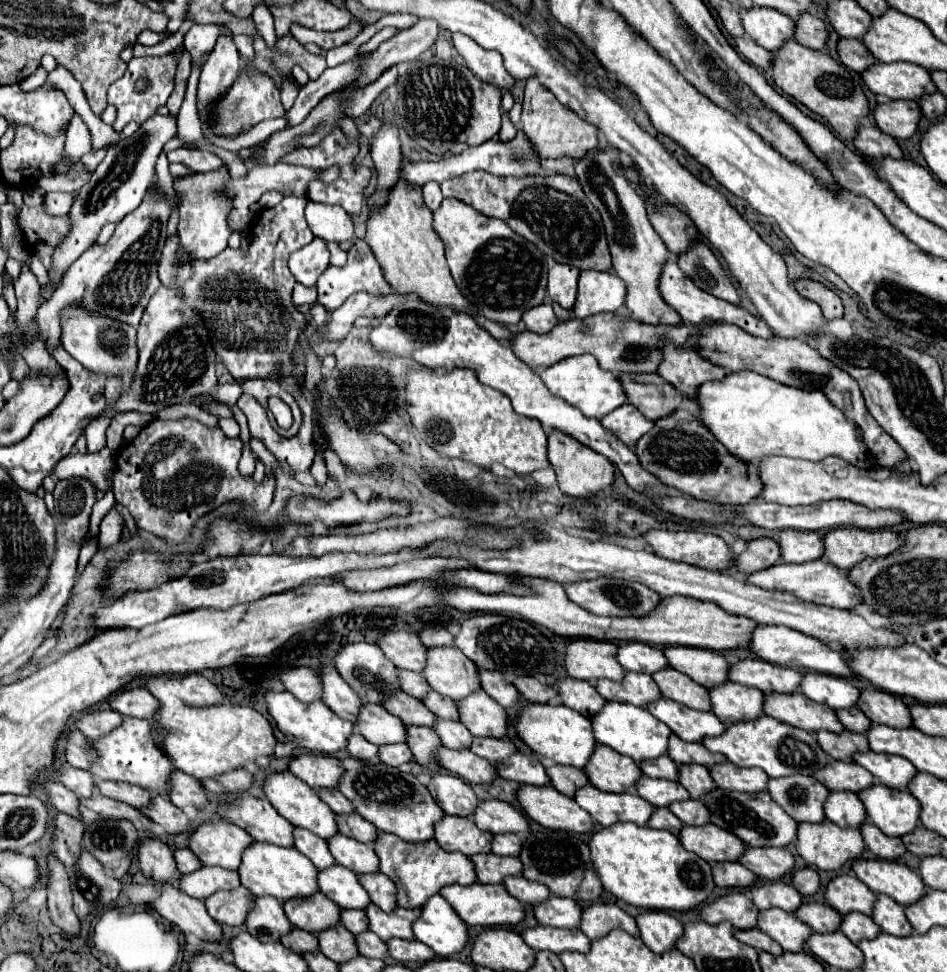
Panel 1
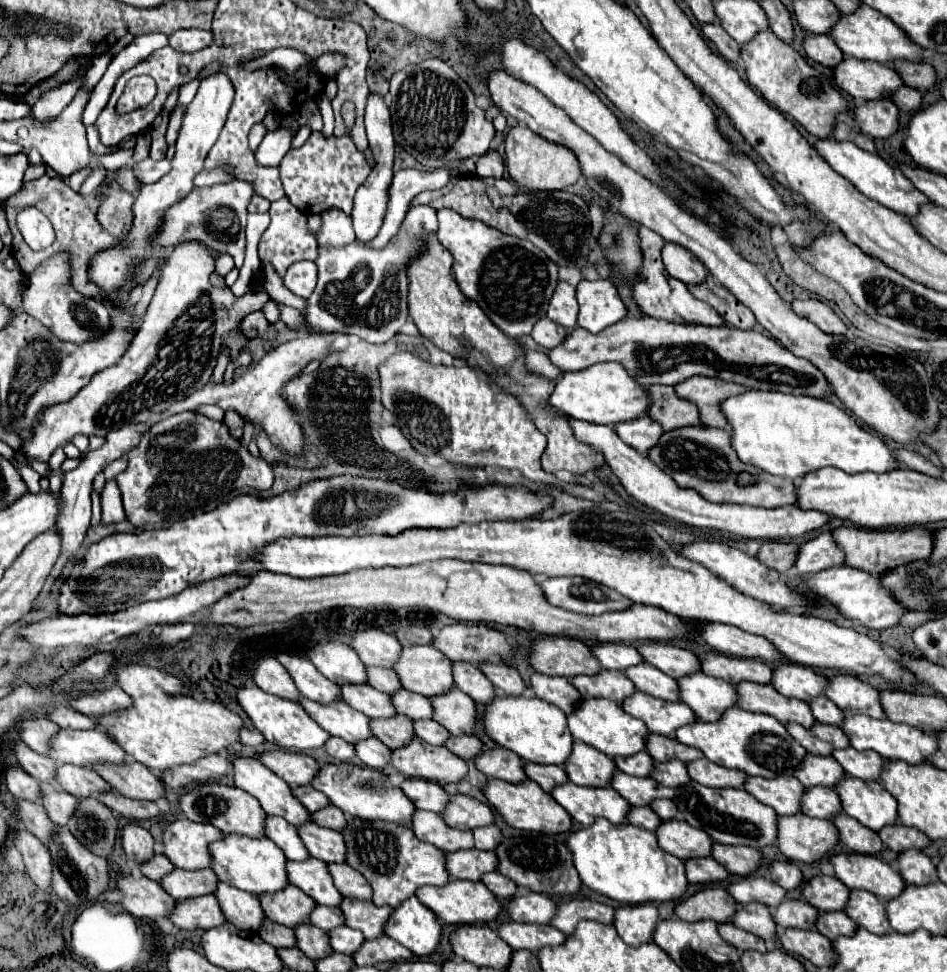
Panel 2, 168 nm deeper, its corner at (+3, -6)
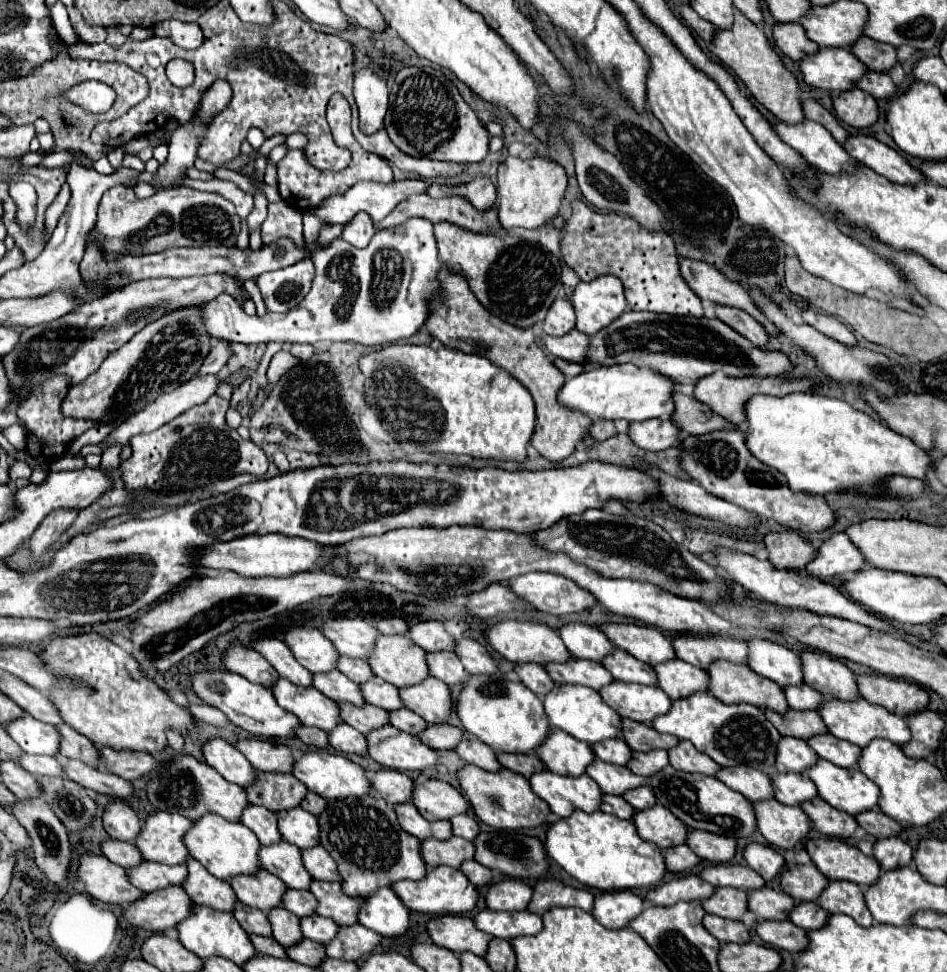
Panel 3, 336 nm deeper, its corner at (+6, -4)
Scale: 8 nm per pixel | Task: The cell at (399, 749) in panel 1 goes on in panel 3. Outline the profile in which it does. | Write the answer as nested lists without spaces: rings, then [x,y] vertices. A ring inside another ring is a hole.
[[[339,722],[331,732],[327,732],[329,746],[343,754],[367,754],[367,742],[361,732],[351,728],[349,724]]]

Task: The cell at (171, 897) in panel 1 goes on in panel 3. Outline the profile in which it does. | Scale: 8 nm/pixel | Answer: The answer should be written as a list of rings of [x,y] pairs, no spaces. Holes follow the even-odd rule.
[[[91,852],[79,854],[77,878],[83,882],[91,898],[109,904],[127,906],[143,894],[127,880],[125,868],[113,864],[105,856],[97,856]]]

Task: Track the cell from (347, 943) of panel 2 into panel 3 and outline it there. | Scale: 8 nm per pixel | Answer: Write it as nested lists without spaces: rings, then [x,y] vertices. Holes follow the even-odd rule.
[[[317,914],[301,918],[299,924],[301,924],[303,936],[309,940],[315,940],[319,944],[325,944],[327,940],[331,940],[331,936],[335,936],[335,932],[339,928],[333,920],[327,920],[327,918],[317,916]]]

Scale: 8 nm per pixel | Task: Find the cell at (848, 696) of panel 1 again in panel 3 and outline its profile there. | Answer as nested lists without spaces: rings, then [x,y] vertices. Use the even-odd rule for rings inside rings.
[[[761,638],[749,640],[747,646],[749,646],[747,666],[753,672],[777,682],[779,686],[803,682],[799,656],[791,652],[787,646],[775,644],[771,640],[761,640]]]

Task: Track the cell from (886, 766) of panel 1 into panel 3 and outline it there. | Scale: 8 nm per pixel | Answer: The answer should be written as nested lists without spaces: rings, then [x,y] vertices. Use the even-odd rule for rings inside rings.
[[[817,734],[817,736],[811,736],[807,740],[807,744],[823,760],[829,760],[829,762],[843,766],[843,768],[855,768],[857,766],[857,758],[859,758],[861,748],[847,742],[847,740],[839,740],[831,734]]]

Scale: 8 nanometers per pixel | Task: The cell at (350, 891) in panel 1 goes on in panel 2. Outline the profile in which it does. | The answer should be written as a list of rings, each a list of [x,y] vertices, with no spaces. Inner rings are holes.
[[[308,858],[306,862],[288,862],[290,884],[304,890],[322,906],[340,906],[342,894],[334,886],[332,876],[328,872],[328,864],[316,858]]]

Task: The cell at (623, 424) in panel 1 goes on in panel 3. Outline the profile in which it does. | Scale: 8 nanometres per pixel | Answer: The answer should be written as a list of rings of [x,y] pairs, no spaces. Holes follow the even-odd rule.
[[[645,420],[645,422],[633,422],[629,428],[631,440],[651,452],[661,452],[667,448],[679,448],[681,446],[681,430],[671,420]]]

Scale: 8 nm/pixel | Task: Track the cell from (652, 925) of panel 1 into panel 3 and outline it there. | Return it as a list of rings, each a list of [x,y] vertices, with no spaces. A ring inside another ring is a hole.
[[[611,890],[599,892],[593,902],[591,916],[605,928],[623,928],[643,912],[643,900],[631,890]]]

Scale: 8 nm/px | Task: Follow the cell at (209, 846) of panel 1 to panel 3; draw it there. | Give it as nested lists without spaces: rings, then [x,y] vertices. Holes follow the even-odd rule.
[[[153,812],[143,822],[135,838],[135,846],[143,860],[161,862],[161,864],[185,864],[185,858],[189,852],[183,846],[183,834],[187,832],[187,828],[191,828],[191,820],[187,820],[185,816],[171,814],[171,812]]]

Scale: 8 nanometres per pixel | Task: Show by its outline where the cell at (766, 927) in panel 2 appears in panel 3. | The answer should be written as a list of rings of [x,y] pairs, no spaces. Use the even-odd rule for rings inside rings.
[[[729,886],[715,888],[709,898],[701,900],[701,906],[707,914],[741,920],[741,916],[747,912],[747,892]]]

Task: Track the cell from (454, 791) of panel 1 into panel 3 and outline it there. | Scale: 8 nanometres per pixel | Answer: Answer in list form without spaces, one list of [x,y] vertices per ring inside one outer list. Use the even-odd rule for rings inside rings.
[[[377,770],[371,778],[371,788],[387,802],[391,804],[401,804],[411,800],[411,792],[413,792],[413,780],[397,770]]]

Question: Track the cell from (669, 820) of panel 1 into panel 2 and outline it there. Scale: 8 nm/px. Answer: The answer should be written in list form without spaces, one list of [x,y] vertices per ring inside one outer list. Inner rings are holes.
[[[642,806],[642,808],[632,808],[632,812],[628,814],[628,822],[638,826],[638,828],[644,828],[644,830],[650,830],[650,832],[656,832],[658,826],[662,824],[660,816],[648,808],[648,806]]]

